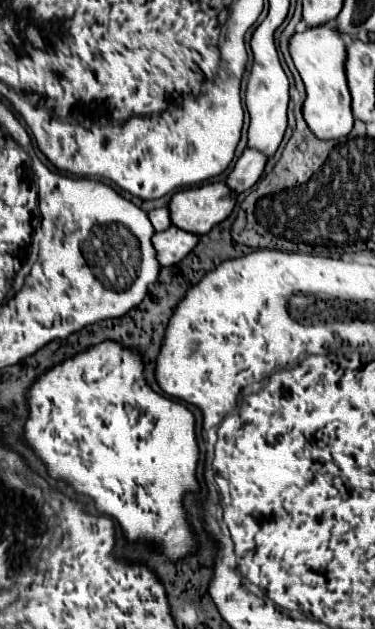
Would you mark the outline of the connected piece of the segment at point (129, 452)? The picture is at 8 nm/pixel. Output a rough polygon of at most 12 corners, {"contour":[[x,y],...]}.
{"contour":[[103,341],[39,375],[25,441],[129,541],[197,551],[195,419]]}

